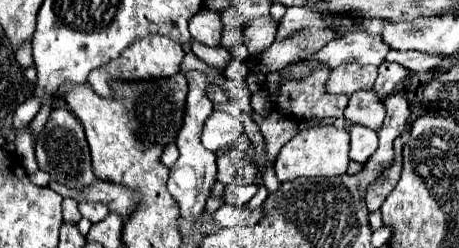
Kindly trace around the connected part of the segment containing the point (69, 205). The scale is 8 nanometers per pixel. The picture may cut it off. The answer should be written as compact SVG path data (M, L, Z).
M72 198L63 199L62 213L64 222L77 224L82 218L82 215L78 209L78 202Z

